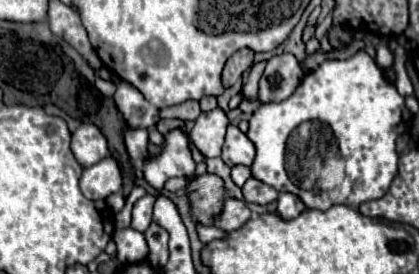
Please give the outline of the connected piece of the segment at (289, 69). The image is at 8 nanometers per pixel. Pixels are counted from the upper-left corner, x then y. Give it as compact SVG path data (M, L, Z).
M281 53L271 57L259 81L261 103L285 101L287 97L291 97L291 93L295 93L303 77L305 73L301 69L301 63L291 53Z

